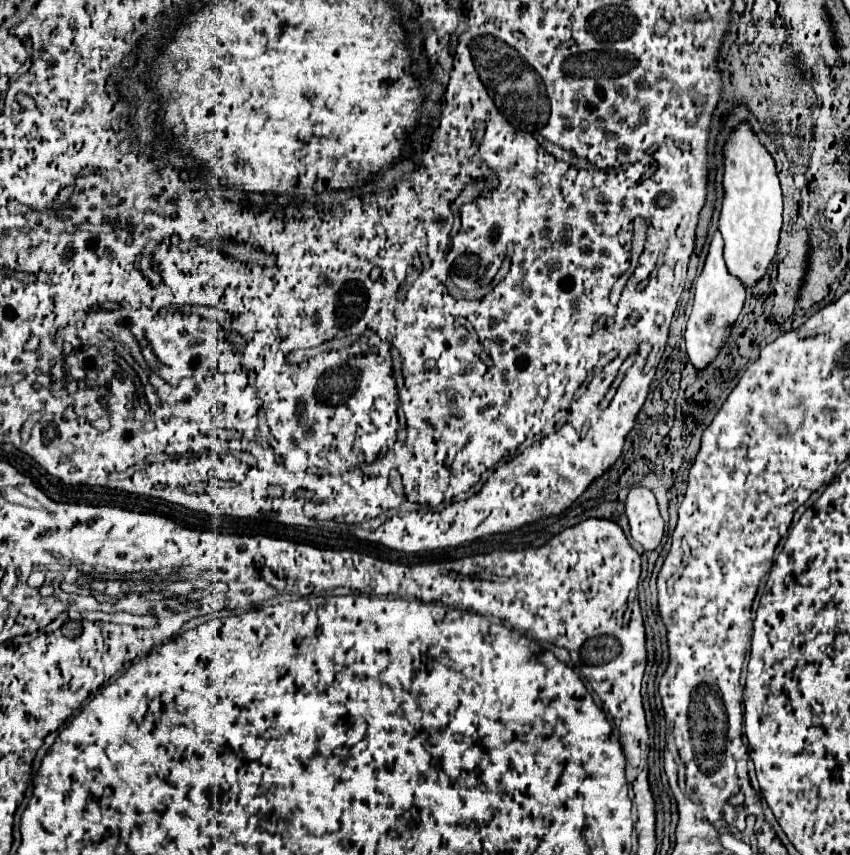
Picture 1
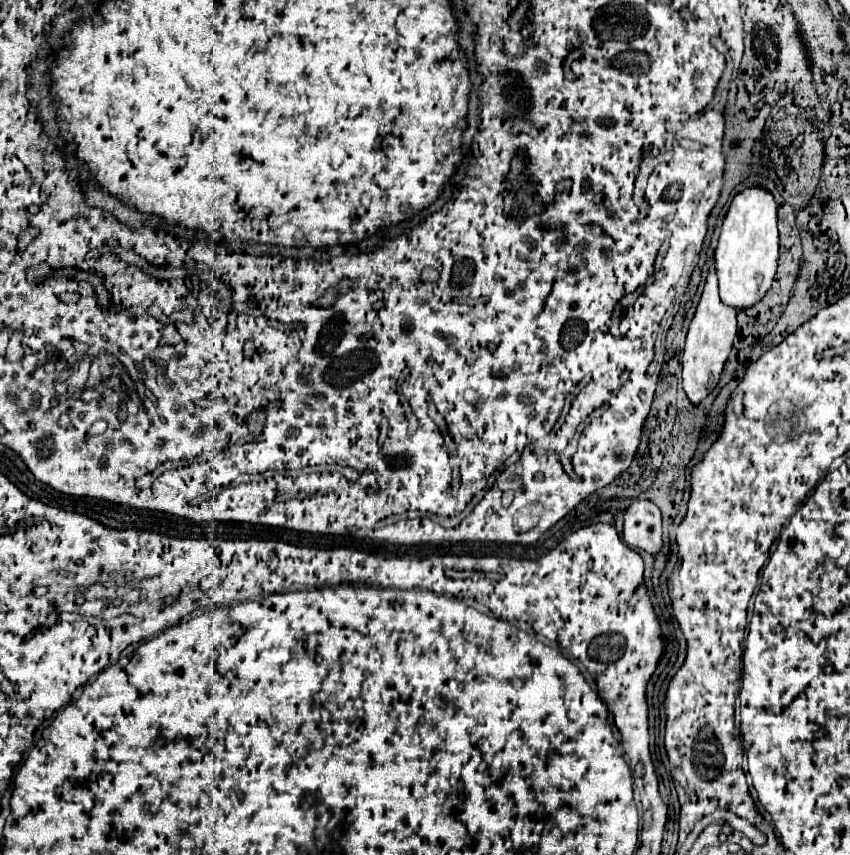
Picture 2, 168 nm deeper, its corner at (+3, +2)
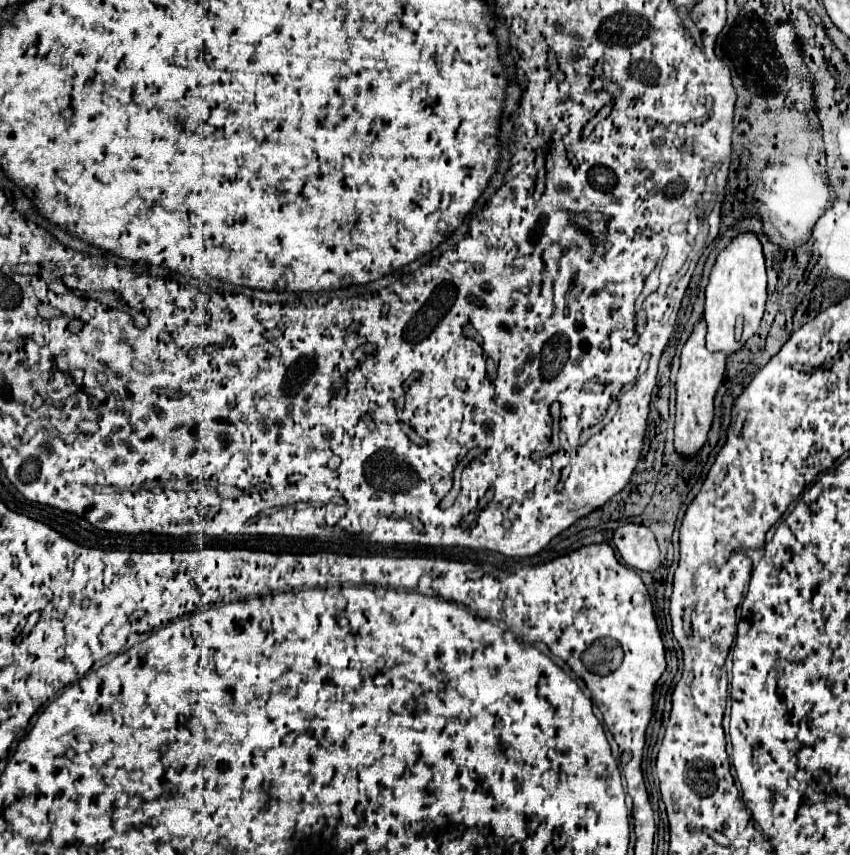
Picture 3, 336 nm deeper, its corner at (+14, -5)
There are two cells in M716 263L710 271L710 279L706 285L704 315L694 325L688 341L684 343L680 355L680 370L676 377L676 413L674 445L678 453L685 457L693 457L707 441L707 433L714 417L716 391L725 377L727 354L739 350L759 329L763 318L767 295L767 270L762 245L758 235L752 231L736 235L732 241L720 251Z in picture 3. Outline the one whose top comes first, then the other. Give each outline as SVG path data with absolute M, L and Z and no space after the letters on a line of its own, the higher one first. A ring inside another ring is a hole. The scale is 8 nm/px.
M752 231L736 235L732 241L720 251L716 263L710 271L710 279L706 285L704 318L707 324L707 335L705 345L713 352L723 352L730 354L739 350L759 329L763 318L767 295L767 270L762 245L758 240L758 235Z
M704 316L694 325L688 341L684 343L680 355L680 370L676 377L676 413L674 445L678 453L685 457L693 457L707 441L707 433L714 417L714 402L716 391L725 377L727 354L713 352L705 345L707 324Z

